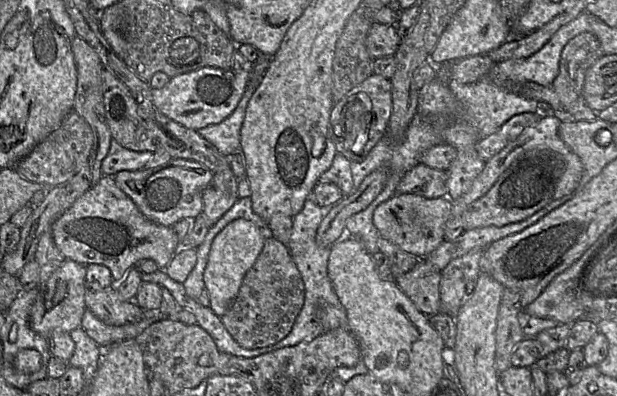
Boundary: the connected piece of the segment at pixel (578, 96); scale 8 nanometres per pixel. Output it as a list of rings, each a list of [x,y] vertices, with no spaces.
[[[582,32],[570,39],[563,48],[559,62],[559,73],[550,85],[542,86],[535,82],[525,82],[523,84],[506,82],[501,88],[514,92],[526,99],[549,104],[553,109],[553,115],[561,122],[592,121],[598,117],[598,113],[592,110],[585,102],[583,87],[587,70],[601,55],[601,44],[598,38],[590,32]]]

